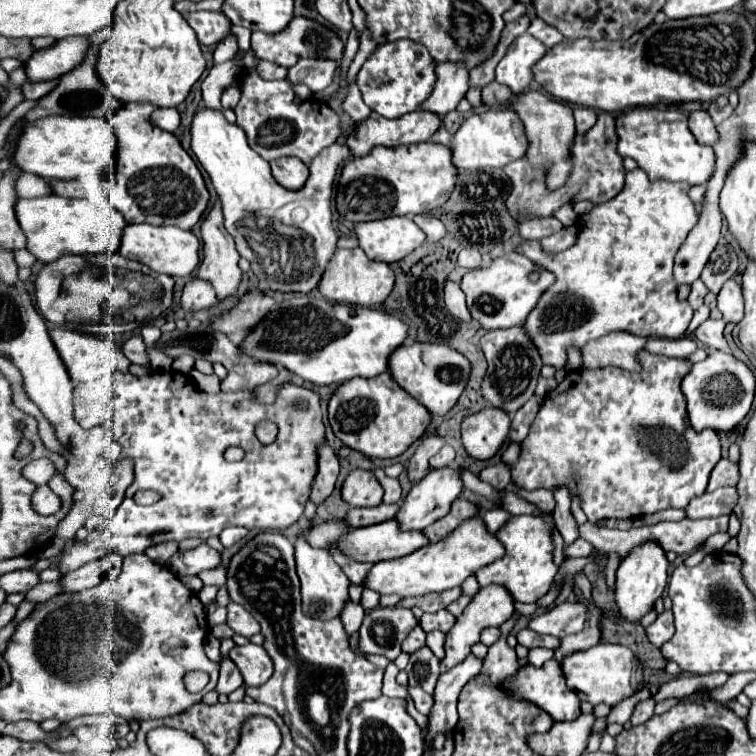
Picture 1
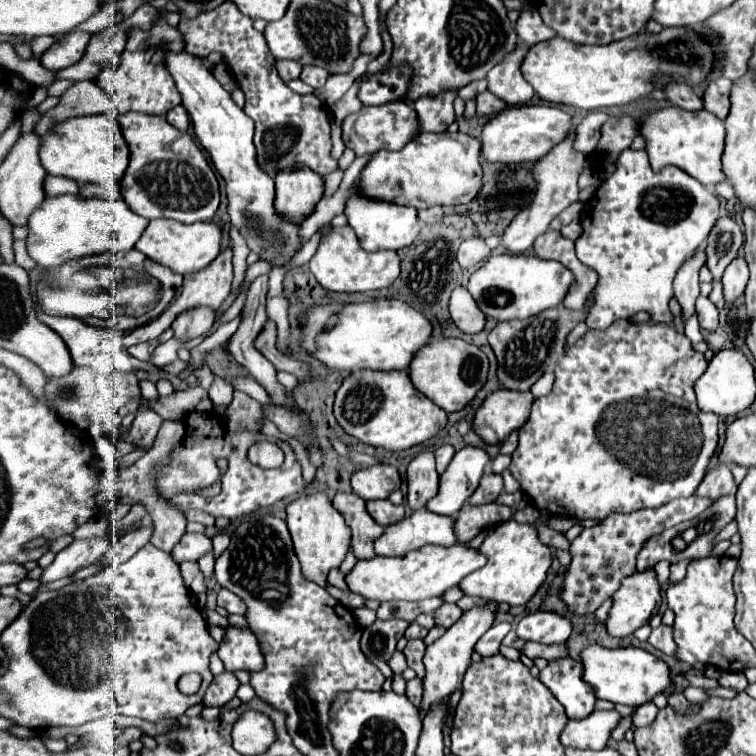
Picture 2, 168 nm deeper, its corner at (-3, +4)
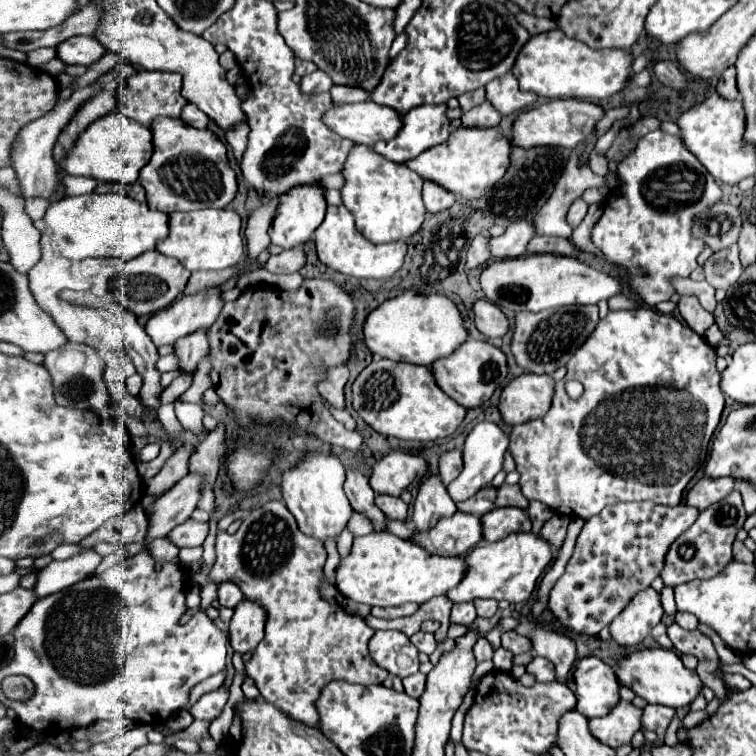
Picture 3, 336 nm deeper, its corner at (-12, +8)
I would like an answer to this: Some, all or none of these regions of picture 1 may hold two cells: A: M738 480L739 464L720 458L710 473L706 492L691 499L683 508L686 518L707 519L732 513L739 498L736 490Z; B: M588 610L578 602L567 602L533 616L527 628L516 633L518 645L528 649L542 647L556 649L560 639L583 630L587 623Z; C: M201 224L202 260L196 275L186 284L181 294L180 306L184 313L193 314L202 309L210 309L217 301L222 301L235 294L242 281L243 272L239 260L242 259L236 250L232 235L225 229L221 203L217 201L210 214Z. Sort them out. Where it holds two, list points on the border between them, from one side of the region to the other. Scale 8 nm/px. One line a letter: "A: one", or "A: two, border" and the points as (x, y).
A: two, border (735, 488), (733, 486), (719, 486), (714, 490), (706, 492)
B: two, border (526, 628), (539, 634), (549, 634), (559, 639)
C: two, border (195, 275), (211, 284), (217, 300)

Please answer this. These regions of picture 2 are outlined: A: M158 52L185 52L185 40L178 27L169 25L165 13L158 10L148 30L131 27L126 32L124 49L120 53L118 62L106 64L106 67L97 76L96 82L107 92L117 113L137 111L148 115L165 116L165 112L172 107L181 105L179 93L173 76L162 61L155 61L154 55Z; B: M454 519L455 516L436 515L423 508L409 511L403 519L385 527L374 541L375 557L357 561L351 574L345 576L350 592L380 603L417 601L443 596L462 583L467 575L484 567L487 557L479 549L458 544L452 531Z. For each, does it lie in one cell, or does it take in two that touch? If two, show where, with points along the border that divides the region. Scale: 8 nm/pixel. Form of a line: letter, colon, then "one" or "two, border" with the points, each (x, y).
A: one
B: two, border (457, 544), (442, 546), (430, 543), (402, 555), (376, 555)

